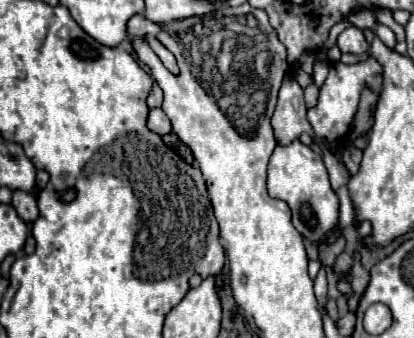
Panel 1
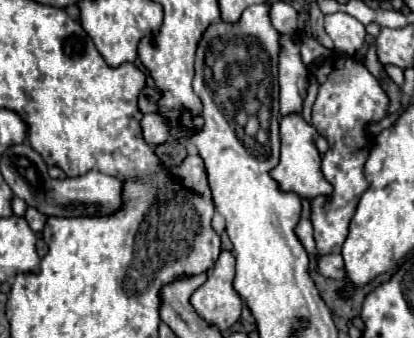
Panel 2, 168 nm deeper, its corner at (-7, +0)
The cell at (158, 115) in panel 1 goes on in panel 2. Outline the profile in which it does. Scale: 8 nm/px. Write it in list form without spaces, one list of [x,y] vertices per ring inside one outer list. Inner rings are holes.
[[[145,114],[141,118],[141,130],[143,130],[145,142],[153,148],[169,140],[167,126],[163,126],[163,122],[159,122],[159,118],[155,118],[155,114]]]

